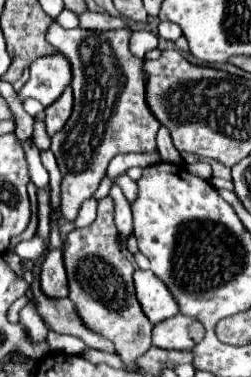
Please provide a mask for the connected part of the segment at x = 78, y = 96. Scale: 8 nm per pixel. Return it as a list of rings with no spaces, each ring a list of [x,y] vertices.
[[[53,24],[47,40],[71,62],[71,88],[75,96],[73,114],[67,124],[53,134],[51,152],[63,174],[61,184],[61,216],[75,220],[81,204],[89,200],[105,176],[111,158],[123,152],[151,153],[155,150],[155,134],[159,120],[153,116],[145,100],[143,60],[129,52],[131,30],[65,30]]]

